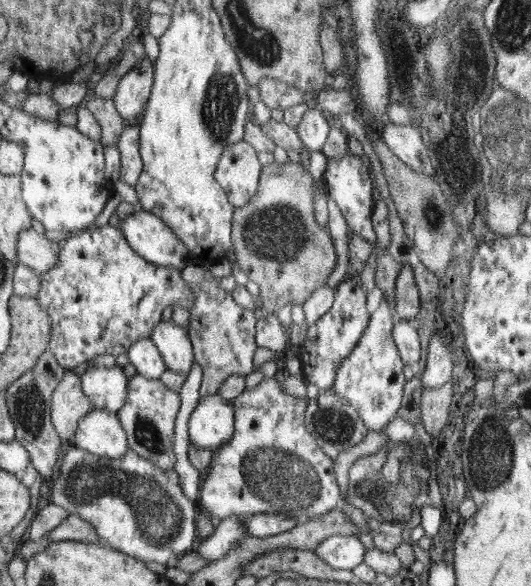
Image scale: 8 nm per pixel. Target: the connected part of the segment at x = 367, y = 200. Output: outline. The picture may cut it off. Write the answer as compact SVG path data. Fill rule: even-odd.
M350 153L341 158L328 158L321 180L326 194L338 204L339 210L348 223L348 228L375 244L375 232L373 232L373 224L371 224L373 182L371 182L369 168L363 164L363 160Z

